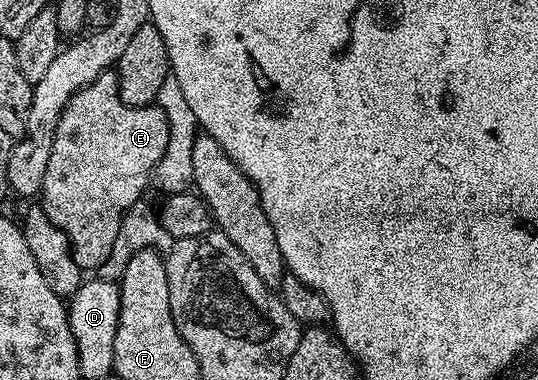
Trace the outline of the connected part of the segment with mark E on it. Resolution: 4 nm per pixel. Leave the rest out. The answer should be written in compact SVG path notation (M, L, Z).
M109 72L102 76L98 76L98 80L86 84L86 88L82 88L66 104L66 108L58 120L56 135L52 141L50 164L46 164L46 176L44 177L44 183L40 189L38 198L44 207L46 216L50 216L50 220L54 220L54 224L59 230L66 232L66 236L72 241L72 255L74 256L76 263L80 265L81 271L95 271L102 263L104 263L106 258L110 256L110 250L114 248L114 240L118 240L118 228L122 224L125 214L127 214L137 202L145 197L144 189L146 189L147 186L150 186L150 183L153 181L156 165L162 160L162 156L166 152L168 140L170 140L170 128L167 124L167 118L160 107L156 104L151 106L126 105L120 95L119 77L117 77L115 73Z

